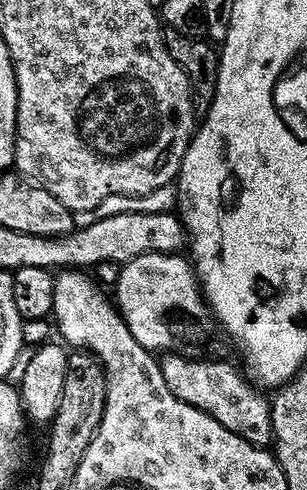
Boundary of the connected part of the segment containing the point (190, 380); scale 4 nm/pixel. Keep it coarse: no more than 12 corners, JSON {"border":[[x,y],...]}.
{"border":[[165,352],[170,394],[268,446],[272,406],[239,367]]}

